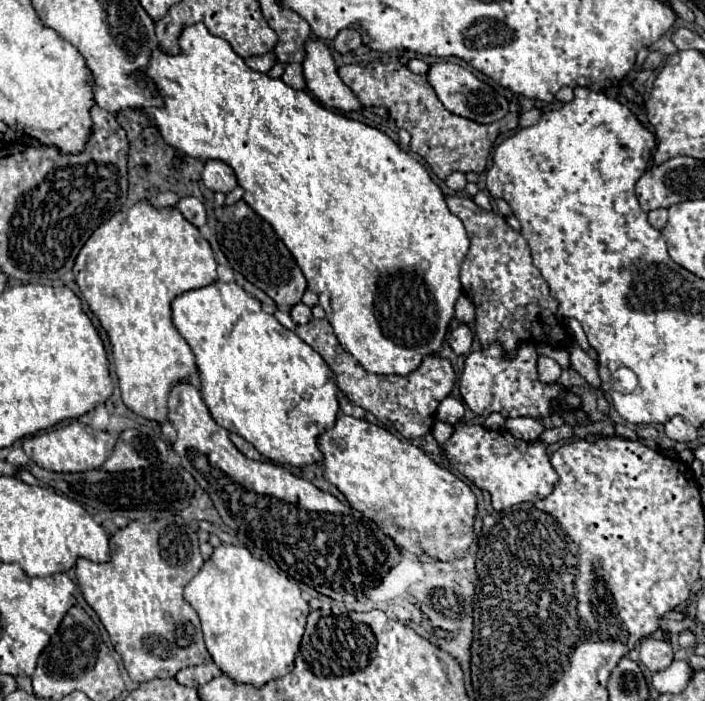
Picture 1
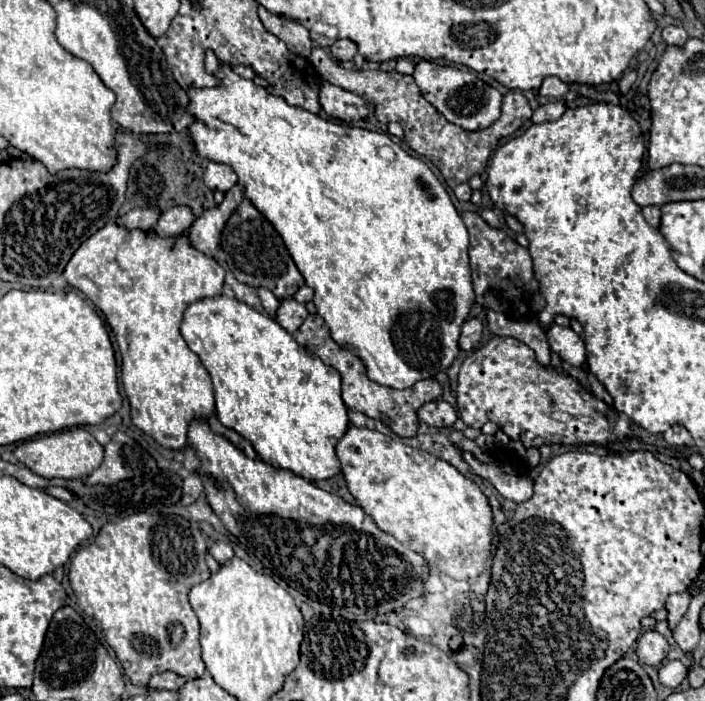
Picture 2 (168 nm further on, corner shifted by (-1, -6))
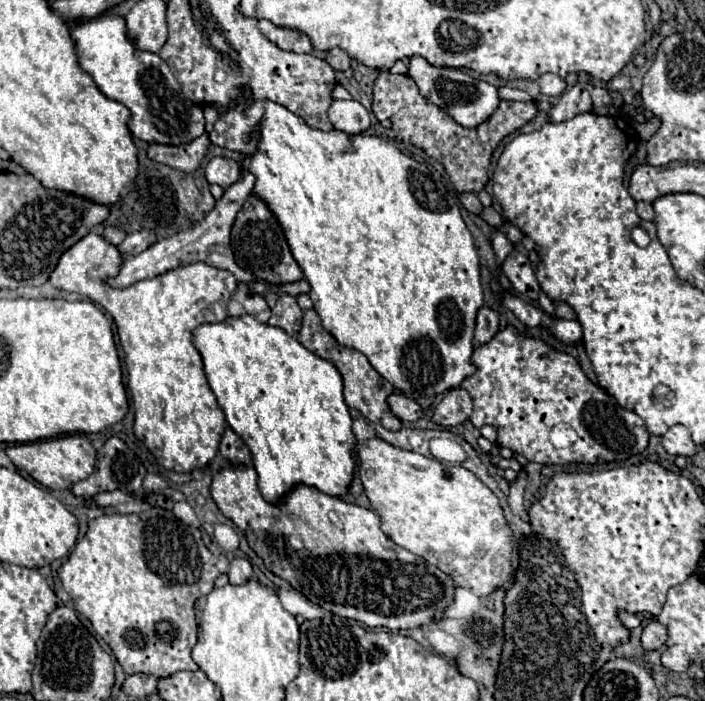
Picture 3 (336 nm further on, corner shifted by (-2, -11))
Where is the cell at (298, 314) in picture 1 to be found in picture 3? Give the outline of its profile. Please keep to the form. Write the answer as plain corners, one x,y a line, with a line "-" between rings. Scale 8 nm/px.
283,294
273,308
273,316
269,318
269,324
285,330
289,336
297,336
297,332
301,330
301,318
303,318
303,310
299,308
297,300
289,294

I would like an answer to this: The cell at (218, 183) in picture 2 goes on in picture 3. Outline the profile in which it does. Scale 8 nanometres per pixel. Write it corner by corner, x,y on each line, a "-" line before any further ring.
213,158
205,168
205,178
209,184
229,188
241,178
241,166
229,158

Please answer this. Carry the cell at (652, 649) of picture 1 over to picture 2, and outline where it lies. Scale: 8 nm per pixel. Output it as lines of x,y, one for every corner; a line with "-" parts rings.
654,629
644,631
638,639
636,653
642,665
660,665
662,659
668,655
668,651
670,651
668,641

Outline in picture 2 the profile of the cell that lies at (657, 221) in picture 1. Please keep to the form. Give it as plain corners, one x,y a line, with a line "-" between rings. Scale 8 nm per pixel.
648,205
648,207
642,209
642,215
644,215
644,219
646,219
652,227
658,227
658,225
660,225
660,207

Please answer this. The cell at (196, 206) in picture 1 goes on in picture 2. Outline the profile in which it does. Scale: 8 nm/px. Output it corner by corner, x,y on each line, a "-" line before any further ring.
172,207
170,211
162,213
158,223
150,229
158,237
176,237
184,233
194,221
194,215
188,207

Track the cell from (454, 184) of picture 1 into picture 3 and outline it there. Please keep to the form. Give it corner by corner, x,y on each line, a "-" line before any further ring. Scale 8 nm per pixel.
463,192
459,200
461,200
461,204
463,204
463,208
465,208
467,212
471,212
471,214
481,214
483,206
481,206
479,198
477,198
473,192

